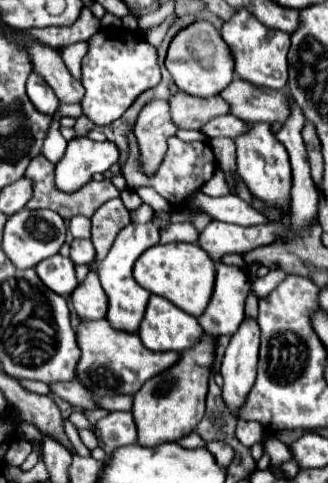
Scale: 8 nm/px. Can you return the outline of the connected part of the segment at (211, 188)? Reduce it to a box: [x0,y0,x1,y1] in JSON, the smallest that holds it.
[202,168,228,196]

